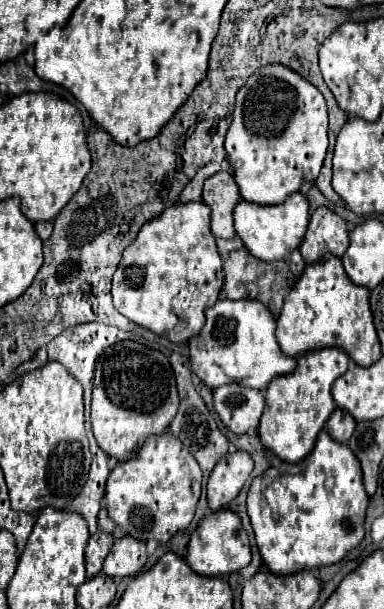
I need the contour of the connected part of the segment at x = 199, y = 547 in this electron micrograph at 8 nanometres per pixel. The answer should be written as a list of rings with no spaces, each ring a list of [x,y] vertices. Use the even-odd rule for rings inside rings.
[[[228,508],[206,514],[190,536],[186,562],[190,564],[190,568],[194,568],[194,572],[202,576],[224,576],[224,574],[232,574],[248,566],[250,564],[250,540],[242,528],[240,516]]]

